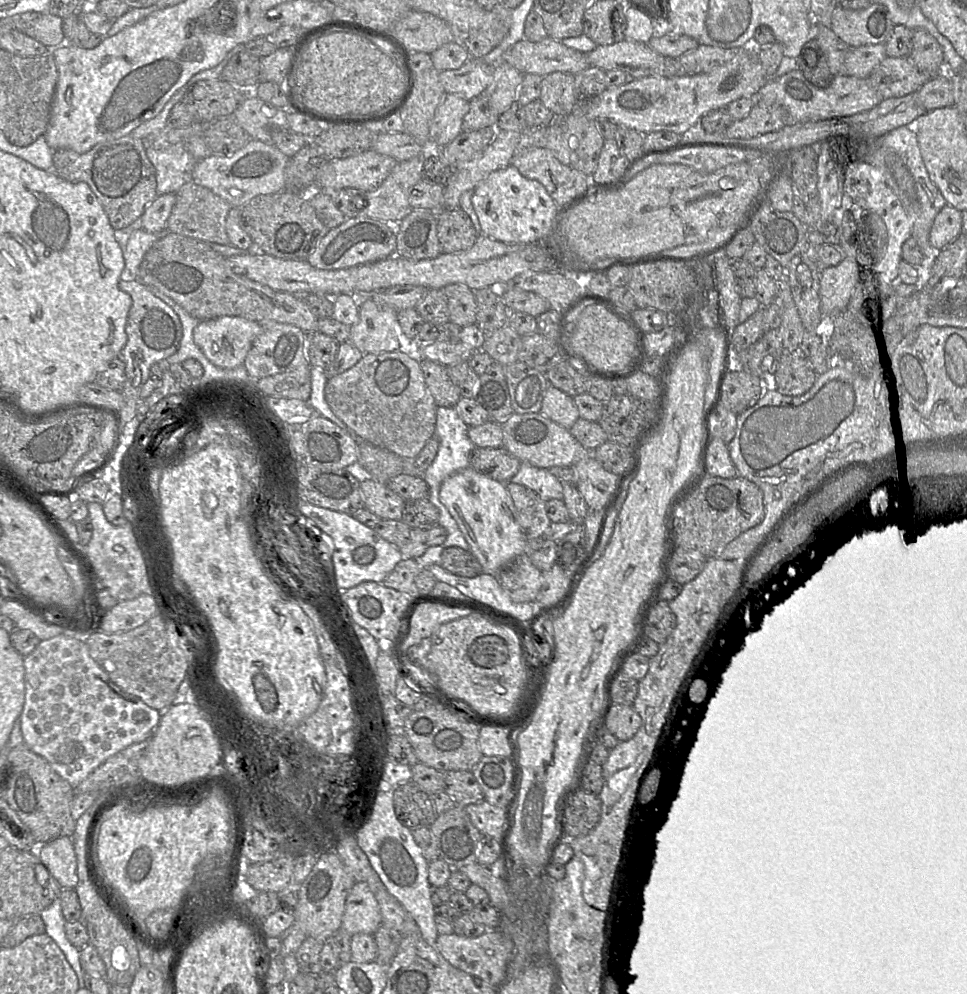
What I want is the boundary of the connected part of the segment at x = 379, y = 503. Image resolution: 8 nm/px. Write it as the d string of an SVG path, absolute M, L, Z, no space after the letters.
M374 479L360 484L364 508L386 520L402 520L406 501L392 491L387 484Z

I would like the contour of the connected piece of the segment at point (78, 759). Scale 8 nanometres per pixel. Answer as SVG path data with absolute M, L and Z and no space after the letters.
M63 633L53 638L42 640L36 648L24 657L25 668L25 701L20 715L21 731L24 743L36 754L45 758L52 769L74 788L83 781L94 769L107 758L130 746L131 744L149 739L158 726L161 712L146 705L140 698L124 692L111 681L108 674L90 656L85 640L65 636Z

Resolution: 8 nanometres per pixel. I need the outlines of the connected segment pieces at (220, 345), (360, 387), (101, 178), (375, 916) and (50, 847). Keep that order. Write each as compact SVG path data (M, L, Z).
M221 316L202 320L194 328L193 339L204 355L217 367L242 366L262 325L240 316Z
M408 346L394 352L364 354L353 367L328 379L325 399L356 437L404 460L414 460L434 437L438 406L425 382L421 360Z
M131 134L99 143L83 154L70 149L55 150L53 169L66 181L88 184L103 206L114 230L125 230L138 221L158 196L156 171L147 157L144 139L135 138Z
M355 882L346 898L341 928L350 935L374 935L382 925L379 904L366 882Z
M60 836L39 845L37 855L62 888L75 889L78 883L76 854L70 836Z

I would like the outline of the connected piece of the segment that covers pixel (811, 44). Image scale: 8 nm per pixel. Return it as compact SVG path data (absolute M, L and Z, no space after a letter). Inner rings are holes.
M810 37L802 46L797 63L805 79L815 87L825 88L834 78L829 70L826 56L814 37Z

